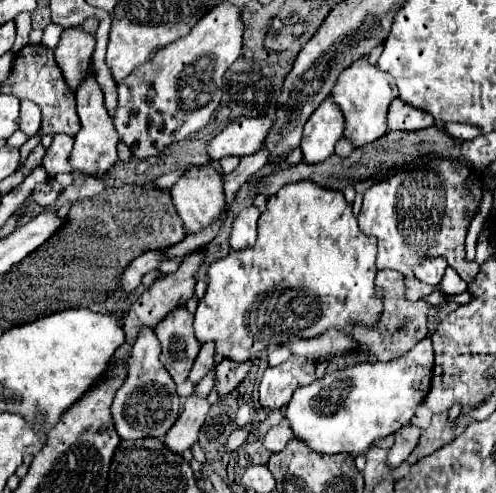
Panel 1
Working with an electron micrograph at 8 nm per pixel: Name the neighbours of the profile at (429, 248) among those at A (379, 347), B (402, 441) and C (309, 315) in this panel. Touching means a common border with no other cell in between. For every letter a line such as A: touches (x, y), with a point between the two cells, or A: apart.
A: touches (405, 282)
B: apart
C: touches (369, 235)

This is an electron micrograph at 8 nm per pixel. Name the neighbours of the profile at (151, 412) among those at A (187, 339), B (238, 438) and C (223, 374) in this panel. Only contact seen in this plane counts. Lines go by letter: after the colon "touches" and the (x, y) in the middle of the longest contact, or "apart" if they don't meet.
A: touches (160, 360)
B: apart
C: apart

